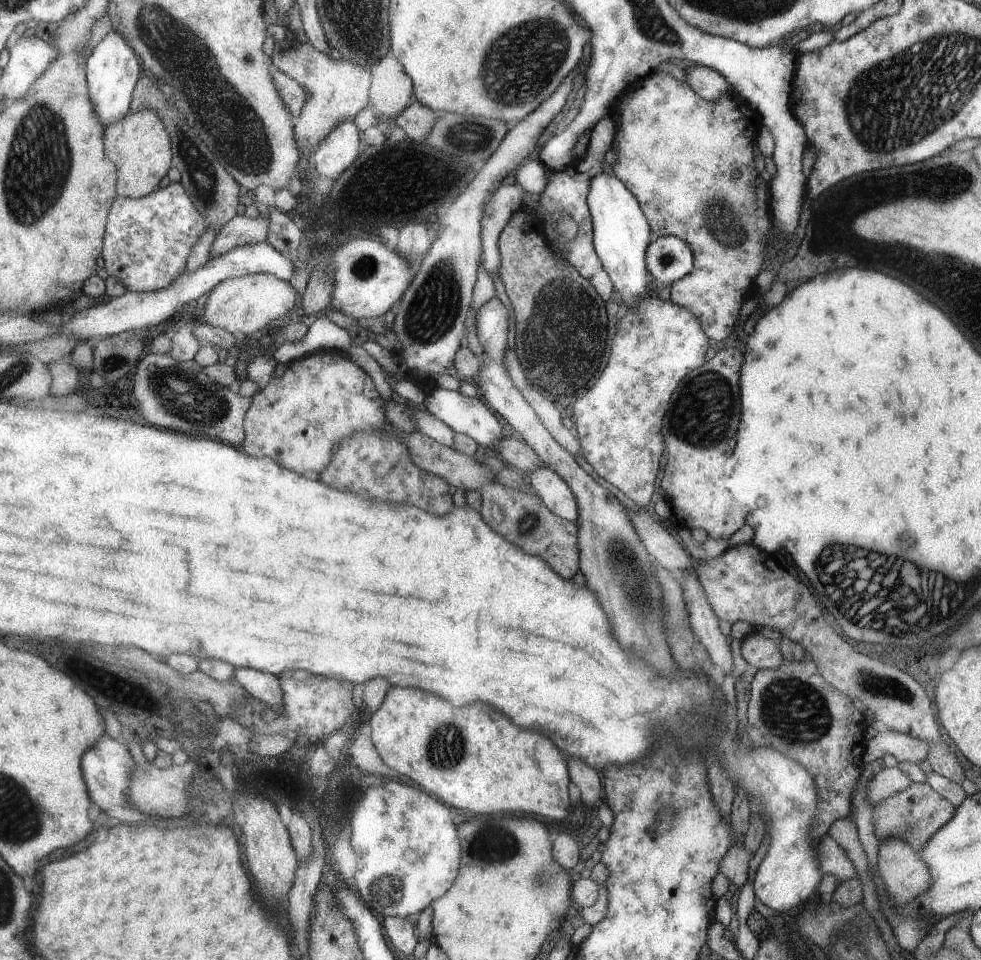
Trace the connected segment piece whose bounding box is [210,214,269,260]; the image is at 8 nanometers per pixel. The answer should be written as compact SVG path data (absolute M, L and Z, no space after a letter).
M244 214L232 218L214 237L210 246L210 260L244 244L264 243L267 240L269 220L260 214L257 218L249 218Z

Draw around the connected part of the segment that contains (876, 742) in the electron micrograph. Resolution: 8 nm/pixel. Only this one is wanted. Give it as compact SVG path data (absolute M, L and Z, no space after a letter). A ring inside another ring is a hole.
M888 729L879 732L867 742L864 760L871 763L883 754L892 754L898 761L908 761L920 764L928 758L929 744L922 739Z

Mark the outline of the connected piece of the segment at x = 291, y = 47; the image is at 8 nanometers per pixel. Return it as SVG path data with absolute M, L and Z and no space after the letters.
M278 41L273 50L272 68L284 71L307 91L307 101L300 111L295 128L295 139L302 155L310 155L319 142L342 121L354 121L355 116L369 106L371 70L344 58L334 60L316 50L310 41Z

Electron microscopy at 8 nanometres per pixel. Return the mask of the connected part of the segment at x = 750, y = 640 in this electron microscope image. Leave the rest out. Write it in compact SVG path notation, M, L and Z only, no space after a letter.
M759 631L746 635L741 644L741 654L758 671L777 669L784 659L778 641L766 638Z

